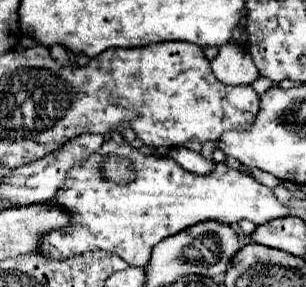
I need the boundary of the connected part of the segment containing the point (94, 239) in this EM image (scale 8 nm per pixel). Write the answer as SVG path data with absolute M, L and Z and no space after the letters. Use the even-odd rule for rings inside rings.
M106 139L100 151L92 153L84 165L74 165L68 171L64 189L60 189L60 193L56 193L56 197L48 203L68 209L70 221L66 227L54 229L52 233L44 233L44 237L40 237L36 249L40 255L64 261L88 251L104 249L116 253L132 267L144 267L152 247L162 239L202 221L236 225L238 221L248 219L254 225L264 225L272 219L290 215L290 207L276 201L272 189L242 175L238 169L216 163L210 175L194 175L170 157L156 157L156 153L142 155L132 143L118 143L114 139ZM108 153L118 153L134 163L136 179L130 185L106 183L102 177L102 161Z

